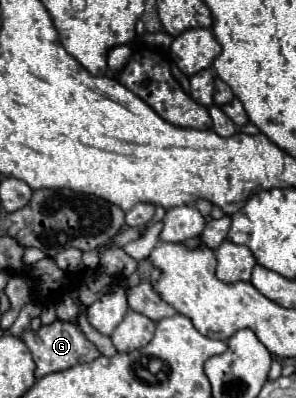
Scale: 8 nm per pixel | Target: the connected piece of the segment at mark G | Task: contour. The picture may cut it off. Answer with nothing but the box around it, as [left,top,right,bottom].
[23,321,101,379]

